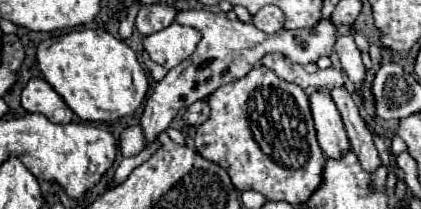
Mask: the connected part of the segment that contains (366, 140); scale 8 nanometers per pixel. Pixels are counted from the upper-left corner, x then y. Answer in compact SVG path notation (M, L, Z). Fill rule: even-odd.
M346 87L332 89L330 95L342 115L344 125L346 125L346 133L348 133L352 151L358 155L358 159L362 161L362 167L366 171L374 171L380 165L380 157L378 157L378 151L372 143L372 133L366 129L364 119L360 117L352 95L346 91Z

